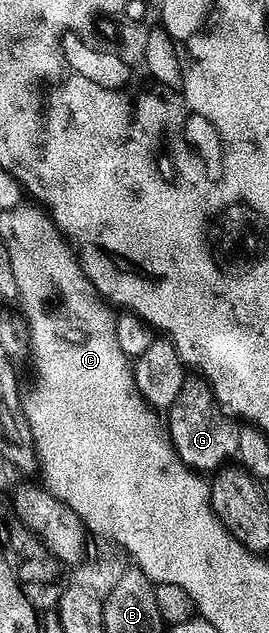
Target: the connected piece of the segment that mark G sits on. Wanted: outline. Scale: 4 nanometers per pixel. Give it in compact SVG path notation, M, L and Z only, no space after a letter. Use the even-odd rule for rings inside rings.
M187 375L184 386L180 386L180 394L176 394L176 402L172 402L164 423L176 454L195 472L213 473L237 457L239 421L222 409L210 389L210 384L203 380L201 375Z

